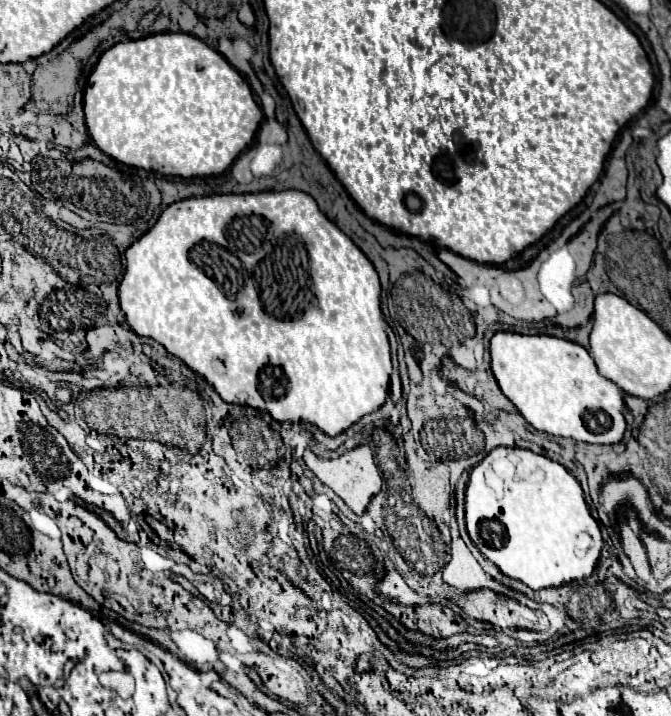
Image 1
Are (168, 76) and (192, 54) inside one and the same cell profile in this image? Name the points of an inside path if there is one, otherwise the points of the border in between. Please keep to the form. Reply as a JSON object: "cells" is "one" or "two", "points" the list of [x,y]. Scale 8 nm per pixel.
{"cells":"one","points":[[169,72]]}

